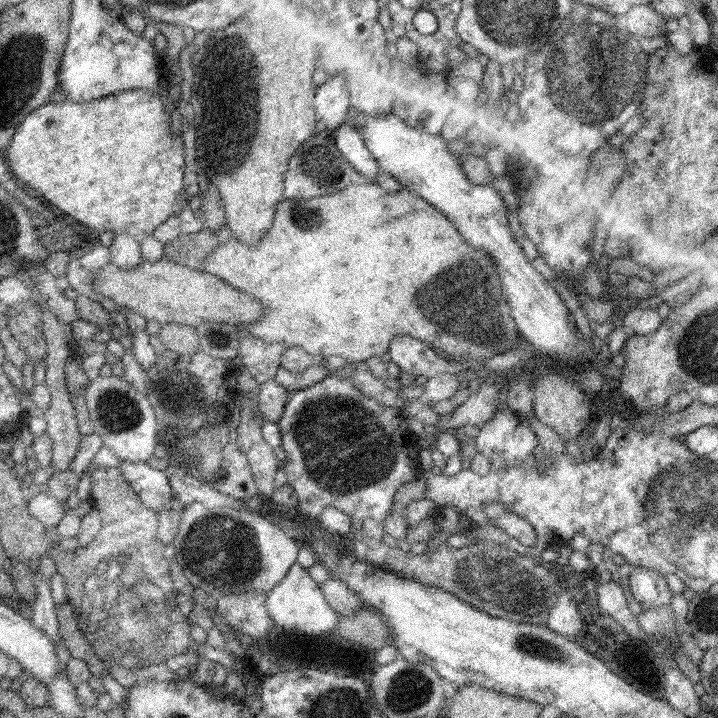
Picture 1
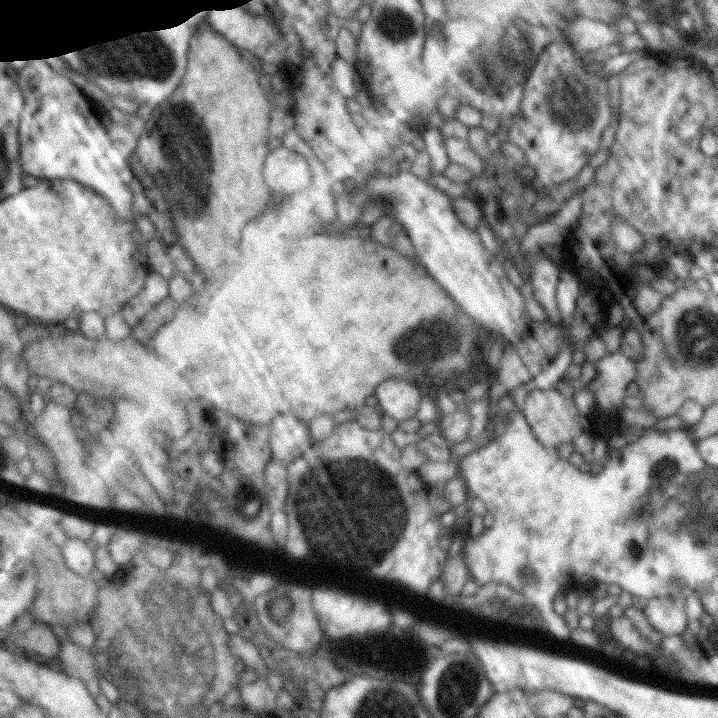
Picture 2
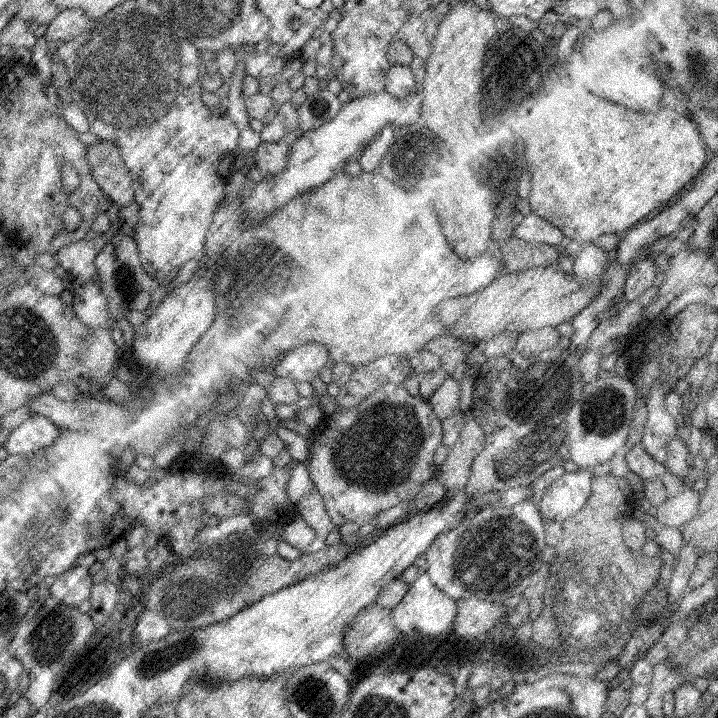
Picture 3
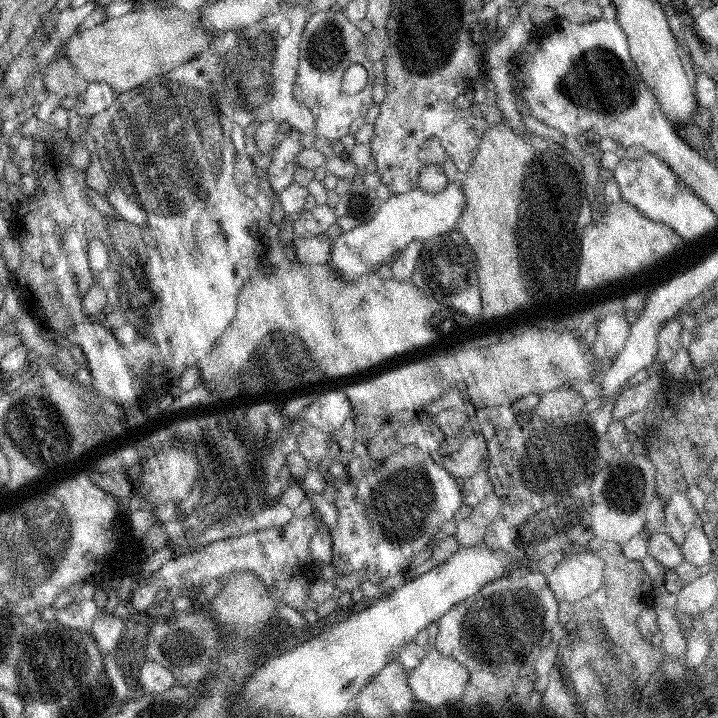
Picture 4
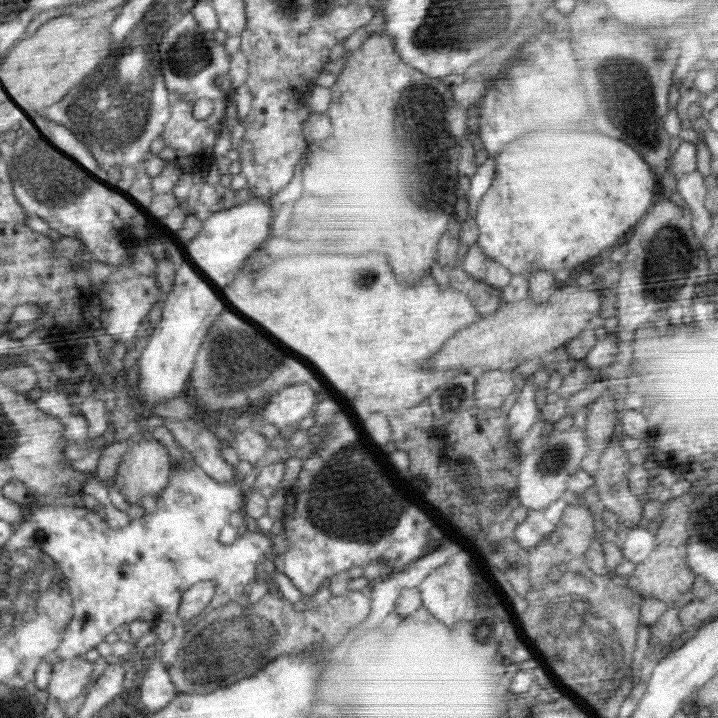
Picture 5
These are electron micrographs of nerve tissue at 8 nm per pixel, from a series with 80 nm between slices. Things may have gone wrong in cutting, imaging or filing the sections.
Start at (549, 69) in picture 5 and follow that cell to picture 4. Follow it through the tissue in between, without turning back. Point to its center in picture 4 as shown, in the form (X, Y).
(650, 186)

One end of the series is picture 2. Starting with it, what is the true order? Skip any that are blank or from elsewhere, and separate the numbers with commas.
2, 5, 1, 3, 4

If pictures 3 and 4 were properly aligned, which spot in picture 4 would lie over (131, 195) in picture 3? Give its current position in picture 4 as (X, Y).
(157, 278)

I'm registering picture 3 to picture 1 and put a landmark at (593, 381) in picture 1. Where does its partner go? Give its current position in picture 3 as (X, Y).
(142, 370)

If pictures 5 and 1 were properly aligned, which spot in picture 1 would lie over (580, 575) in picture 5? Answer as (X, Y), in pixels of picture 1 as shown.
(113, 531)

